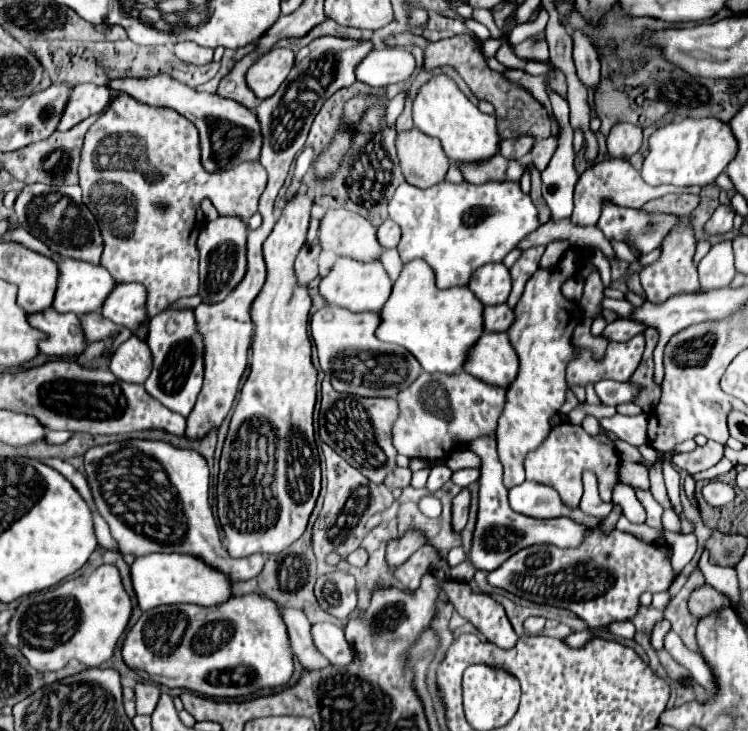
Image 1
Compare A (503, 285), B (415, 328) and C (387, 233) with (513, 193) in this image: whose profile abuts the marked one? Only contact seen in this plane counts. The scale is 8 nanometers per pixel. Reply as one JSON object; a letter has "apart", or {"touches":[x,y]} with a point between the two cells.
{"A":{"touches":[479,267]},"B":{"touches":[434,274]},"C":{"touches":[398,227]}}

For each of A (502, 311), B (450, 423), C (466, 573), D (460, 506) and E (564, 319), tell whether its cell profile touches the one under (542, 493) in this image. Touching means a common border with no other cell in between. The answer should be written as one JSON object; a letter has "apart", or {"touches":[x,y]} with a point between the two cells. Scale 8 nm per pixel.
{"A":"apart","B":"apart","C":{"touches":[543,518]},"D":"apart","E":{"touches":[516,485]}}

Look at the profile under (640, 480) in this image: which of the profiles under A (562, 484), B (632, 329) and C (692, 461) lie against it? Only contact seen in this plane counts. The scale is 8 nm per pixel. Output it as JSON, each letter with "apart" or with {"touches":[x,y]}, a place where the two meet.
{"A":{"touches":[618,470]},"B":"apart","C":"apart"}

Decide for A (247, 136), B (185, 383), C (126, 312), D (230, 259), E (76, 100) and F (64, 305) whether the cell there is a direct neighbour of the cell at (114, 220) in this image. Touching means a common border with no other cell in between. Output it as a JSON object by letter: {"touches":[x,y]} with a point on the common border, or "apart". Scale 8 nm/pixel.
{"A":{"touches":[194,127]},"B":{"touches":[157,315]},"C":{"touches":[145,293]},"D":{"touches":[199,257]},"E":{"touches":[106,107]},"F":{"touches":[108,272]}}

